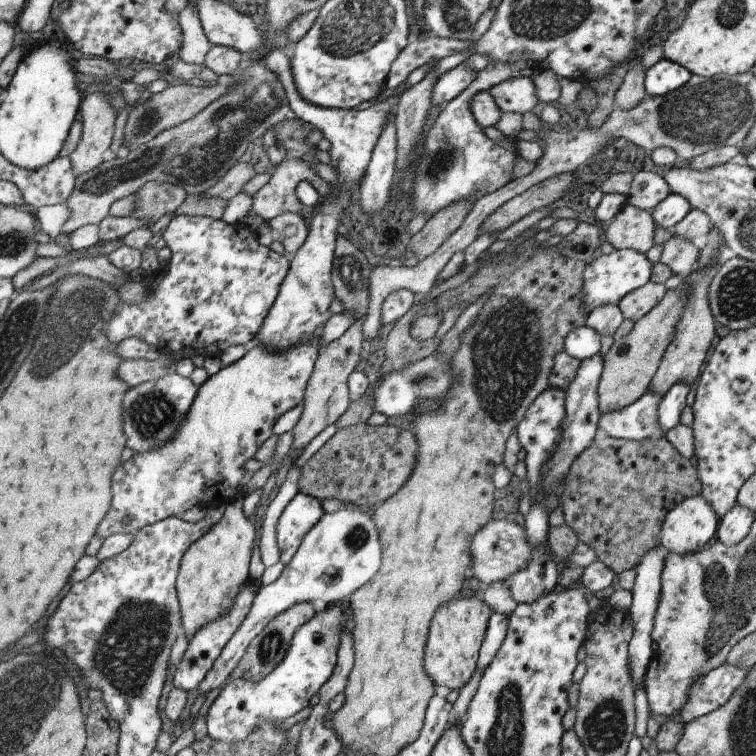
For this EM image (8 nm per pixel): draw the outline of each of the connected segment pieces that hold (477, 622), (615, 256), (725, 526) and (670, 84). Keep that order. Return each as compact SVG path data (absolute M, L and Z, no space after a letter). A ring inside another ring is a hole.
M457 594L451 601L440 605L429 622L423 654L423 668L433 685L445 686L449 691L459 690L472 678L490 614L490 609L479 599L478 594L470 598L462 598Z
M630 249L613 250L609 255L597 253L595 258L584 264L581 272L581 292L579 292L579 308L583 312L591 312L593 308L599 308L601 304L618 304L623 296L631 290L636 290L649 281L651 266L646 256Z
M735 502L718 522L714 540L723 545L738 544L748 534L754 516L750 509L741 507Z
M661 58L654 66L644 70L644 92L649 97L667 95L686 84L691 76L679 64Z

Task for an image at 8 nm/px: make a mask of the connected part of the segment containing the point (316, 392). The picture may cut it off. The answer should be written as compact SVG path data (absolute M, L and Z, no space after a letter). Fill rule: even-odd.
M363 317L355 319L353 324L339 338L319 352L313 366L313 373L309 376L304 391L300 418L291 430L293 443L288 454L292 457L298 456L315 436L325 427L334 424L343 415L343 412L347 411L351 401L348 396L346 381L360 360L359 352L361 352L361 342L363 340L362 323L364 320Z

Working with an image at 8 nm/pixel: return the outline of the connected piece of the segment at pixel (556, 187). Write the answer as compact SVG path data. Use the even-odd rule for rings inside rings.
M573 172L561 173L551 176L525 192L503 202L496 210L493 210L475 232L475 238L485 232L493 230L505 230L521 217L525 216L538 208L551 204L554 200L565 196L565 192L572 190Z

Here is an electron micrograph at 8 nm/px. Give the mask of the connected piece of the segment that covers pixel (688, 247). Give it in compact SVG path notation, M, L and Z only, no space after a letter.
M671 236L663 244L658 262L665 264L672 274L683 278L693 272L698 256L698 249L689 240Z

